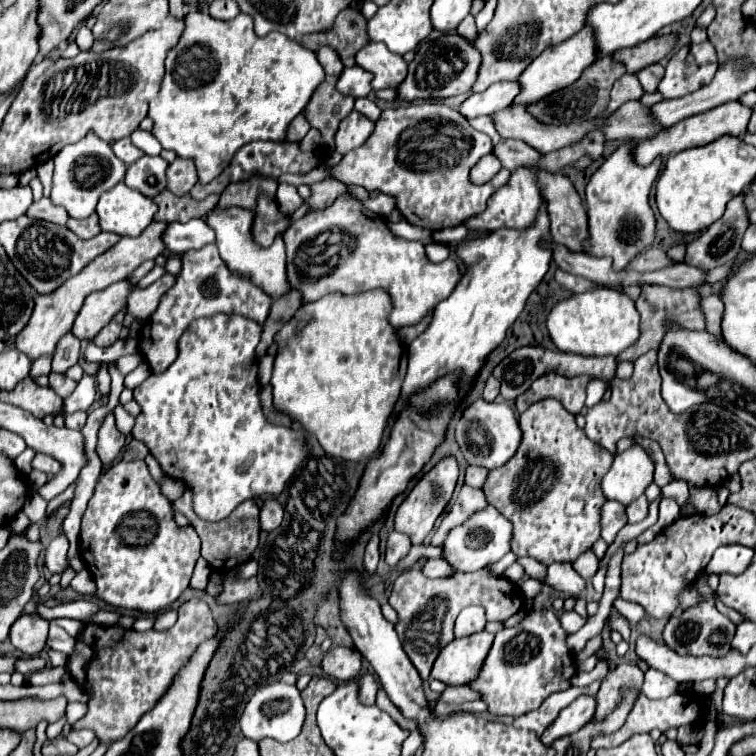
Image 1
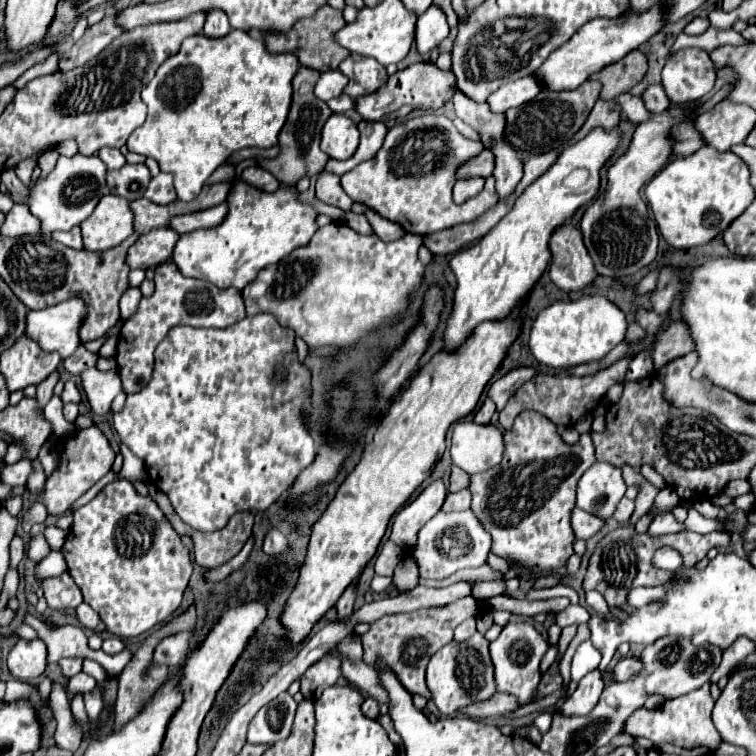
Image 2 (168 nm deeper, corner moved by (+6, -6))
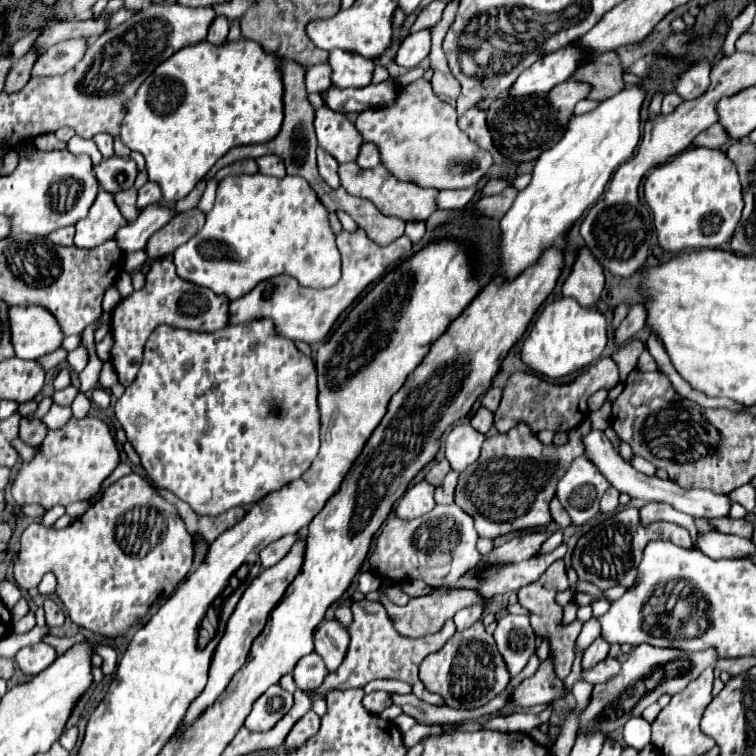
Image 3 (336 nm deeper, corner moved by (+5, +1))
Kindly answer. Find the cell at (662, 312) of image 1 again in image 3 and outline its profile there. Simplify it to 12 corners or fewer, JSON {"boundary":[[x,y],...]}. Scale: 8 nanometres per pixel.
{"boundary":[[591,365],[567,385],[513,373],[493,423],[571,431],[587,399],[619,381],[617,365]]}

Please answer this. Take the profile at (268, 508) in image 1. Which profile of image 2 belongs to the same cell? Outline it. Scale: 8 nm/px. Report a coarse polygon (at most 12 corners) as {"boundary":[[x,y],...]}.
{"boundary":[[278,528],[264,538],[266,554],[280,554],[288,548]]}

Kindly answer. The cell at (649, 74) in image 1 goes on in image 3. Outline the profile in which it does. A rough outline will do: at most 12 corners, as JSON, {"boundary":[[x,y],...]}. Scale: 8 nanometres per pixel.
{"boundary":[[677,93],[663,97],[663,115],[673,113],[683,99]]}

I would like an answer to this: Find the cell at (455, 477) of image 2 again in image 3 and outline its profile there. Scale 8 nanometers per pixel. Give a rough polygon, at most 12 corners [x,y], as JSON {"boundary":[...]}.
{"boundary":[[445,459],[433,463],[427,471],[425,481],[441,485],[449,471]]}

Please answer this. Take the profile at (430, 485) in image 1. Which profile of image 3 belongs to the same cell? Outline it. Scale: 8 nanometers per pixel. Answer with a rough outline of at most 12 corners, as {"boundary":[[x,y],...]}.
{"boundary":[[415,483],[399,499],[399,519],[415,519],[435,507],[435,487]]}

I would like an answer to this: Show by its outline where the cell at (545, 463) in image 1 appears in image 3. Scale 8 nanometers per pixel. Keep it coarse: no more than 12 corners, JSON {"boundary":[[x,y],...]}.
{"boundary":[[525,423],[489,435],[455,503],[487,539],[549,525],[549,501],[583,455]]}

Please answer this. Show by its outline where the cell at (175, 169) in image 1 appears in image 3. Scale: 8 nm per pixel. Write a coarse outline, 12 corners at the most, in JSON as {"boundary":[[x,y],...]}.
{"boundary":[[145,183],[137,195],[137,209],[161,203],[157,183]]}

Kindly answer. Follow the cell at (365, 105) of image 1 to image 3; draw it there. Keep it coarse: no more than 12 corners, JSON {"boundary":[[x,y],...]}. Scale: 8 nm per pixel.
{"boundary":[[373,143],[361,147],[357,165],[373,169],[379,165],[379,151]]}

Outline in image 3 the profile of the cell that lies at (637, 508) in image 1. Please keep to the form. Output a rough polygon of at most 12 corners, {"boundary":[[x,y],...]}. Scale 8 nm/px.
{"boundary":[[609,487],[601,499],[601,513],[613,513],[619,507],[617,489]]}

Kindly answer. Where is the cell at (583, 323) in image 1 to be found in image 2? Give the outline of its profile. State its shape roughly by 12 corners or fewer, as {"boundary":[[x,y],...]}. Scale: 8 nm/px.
{"boundary":[[590,294],[538,314],[530,350],[572,368],[626,336],[626,314]]}

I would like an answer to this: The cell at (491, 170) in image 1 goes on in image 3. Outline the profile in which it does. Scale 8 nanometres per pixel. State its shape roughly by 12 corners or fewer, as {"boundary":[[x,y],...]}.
{"boundary":[[477,187],[439,191],[437,209],[463,209]]}

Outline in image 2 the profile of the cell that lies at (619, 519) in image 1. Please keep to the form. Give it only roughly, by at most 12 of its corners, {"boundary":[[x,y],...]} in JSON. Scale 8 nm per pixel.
{"boundary":[[580,508],[572,514],[576,538],[590,540],[606,520]]}

